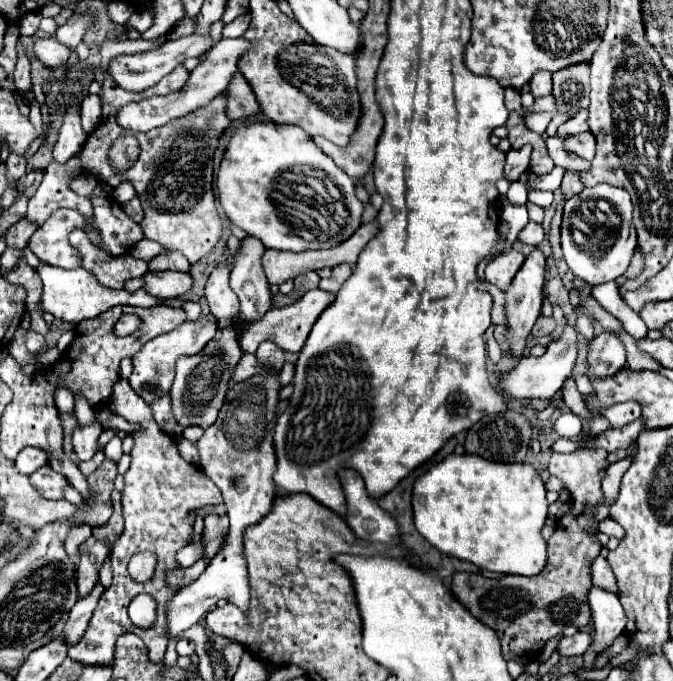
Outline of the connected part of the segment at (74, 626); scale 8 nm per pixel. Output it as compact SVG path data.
M97 584L91 596L79 600L79 602L73 606L73 610L71 610L71 614L69 614L69 620L67 620L67 624L65 624L65 630L63 630L63 634L61 634L61 640L63 640L67 646L73 646L75 642L79 642L79 638L83 638L83 634L85 634L85 630L87 630L87 620L91 620L91 614L93 614L93 610L95 610L97 600L99 600L101 594L103 594L103 588L101 588L101 584Z

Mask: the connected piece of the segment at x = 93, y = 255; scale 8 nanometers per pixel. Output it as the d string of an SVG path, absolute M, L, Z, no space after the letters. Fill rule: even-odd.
M79 228L69 234L69 242L75 246L75 250L79 250L81 266L95 274L99 284L111 290L121 290L127 280L140 278L148 270L146 262L134 258L130 253L113 257L97 248L85 248L85 232Z

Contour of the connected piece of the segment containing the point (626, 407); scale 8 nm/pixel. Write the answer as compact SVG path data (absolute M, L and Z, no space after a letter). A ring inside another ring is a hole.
M629 400L629 402L613 404L609 408L601 408L599 414L605 416L613 428L621 428L621 426L625 426L625 424L629 424L641 416L641 406L639 406L639 402Z

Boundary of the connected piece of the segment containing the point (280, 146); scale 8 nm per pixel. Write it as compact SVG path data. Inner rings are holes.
M253 122L239 128L225 152L217 174L219 202L227 218L263 242L265 248L303 252L303 250L325 250L339 246L347 240L359 226L363 204L355 194L355 185L350 177L326 154L319 150L311 136L307 136L299 126L283 126L275 122ZM297 166L311 166L322 170L334 181L343 194L343 210L335 218L333 204L327 204L321 196L309 198L309 190L299 190L291 186L287 172ZM349 194L349 198L347 198ZM355 216L355 220L351 220Z

